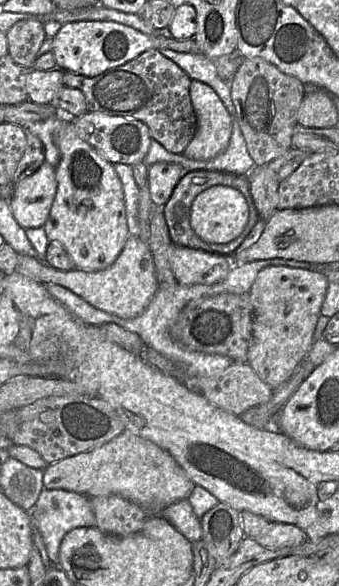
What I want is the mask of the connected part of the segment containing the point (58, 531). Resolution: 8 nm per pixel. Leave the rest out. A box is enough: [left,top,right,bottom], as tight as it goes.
[31,488,96,566]

